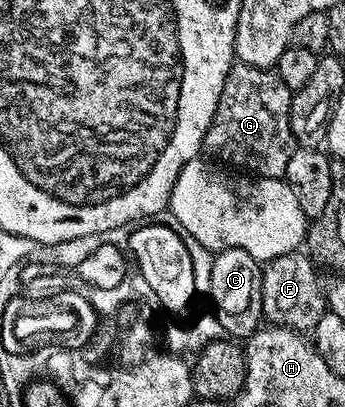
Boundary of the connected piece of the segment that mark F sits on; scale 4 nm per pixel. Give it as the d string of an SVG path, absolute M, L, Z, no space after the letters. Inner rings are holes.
M304 252L279 255L264 262L261 271L263 287L263 317L266 322L282 325L302 335L312 334L313 328L327 311L327 293L323 281L317 278L318 268Z

